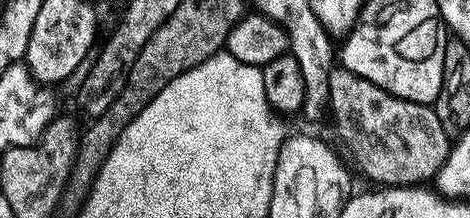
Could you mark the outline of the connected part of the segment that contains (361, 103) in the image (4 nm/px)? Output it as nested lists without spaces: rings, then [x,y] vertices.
[[[342,67],[332,68],[329,74],[329,117],[335,120],[335,133],[343,140],[347,148],[346,156],[355,160],[355,165],[368,177],[383,187],[398,183],[425,183],[429,177],[434,178],[439,169],[447,162],[453,144],[447,136],[442,122],[431,105],[422,105],[417,101],[403,99],[393,95],[388,89],[377,87],[377,83],[369,83],[369,79],[361,79],[353,71]]]

